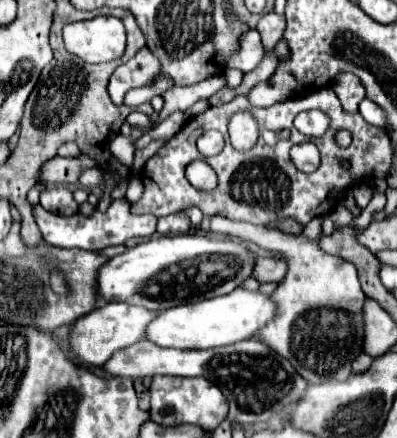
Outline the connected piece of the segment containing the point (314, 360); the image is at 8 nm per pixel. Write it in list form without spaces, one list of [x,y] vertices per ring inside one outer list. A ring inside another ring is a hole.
[[[212,216],[210,230],[230,238],[240,238],[254,242],[258,246],[268,246],[270,252],[278,252],[288,262],[286,276],[278,282],[270,298],[276,304],[274,318],[260,328],[254,338],[268,344],[274,352],[288,358],[288,362],[304,376],[306,382],[318,384],[328,378],[346,380],[352,370],[352,360],[362,354],[362,304],[366,294],[360,288],[356,268],[338,256],[326,254],[320,248],[320,228],[322,216],[306,224],[304,232],[298,236],[284,234],[280,230],[252,226],[248,222],[232,222],[228,218]]]

